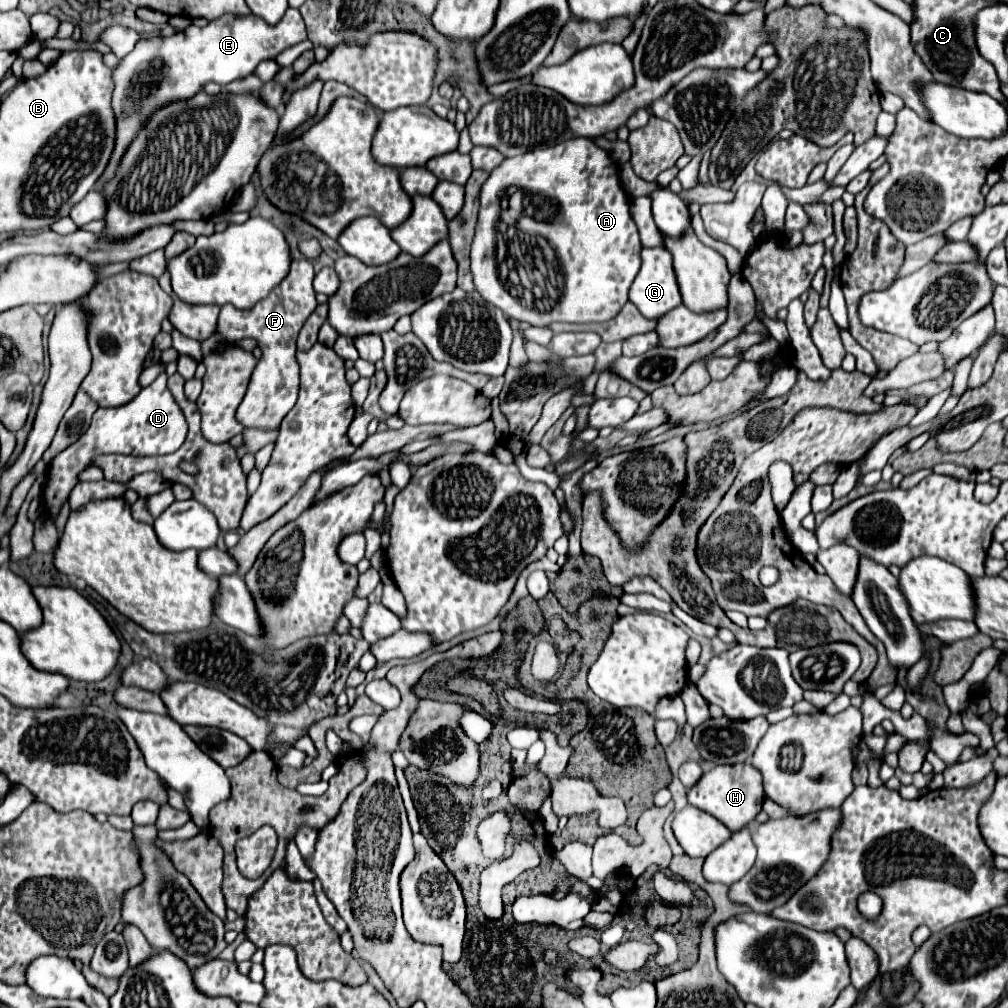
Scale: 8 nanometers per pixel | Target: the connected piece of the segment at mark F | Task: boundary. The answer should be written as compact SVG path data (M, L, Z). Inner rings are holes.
M294 260L288 276L272 290L272 294L268 294L268 298L260 300L256 306L248 310L236 310L230 304L226 304L220 312L220 318L218 318L220 336L224 336L228 342L254 338L258 348L262 350L262 358L254 368L254 374L248 384L248 392L236 412L236 418L246 428L252 428L252 426L274 428L296 404L298 384L300 384L300 366L296 362L296 338L306 318L318 306L312 280L314 280L312 262Z

